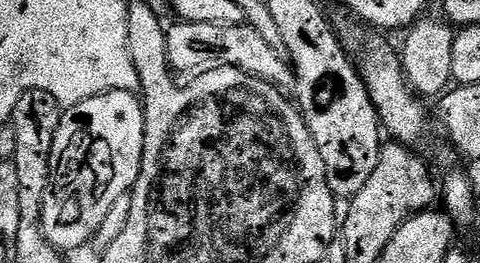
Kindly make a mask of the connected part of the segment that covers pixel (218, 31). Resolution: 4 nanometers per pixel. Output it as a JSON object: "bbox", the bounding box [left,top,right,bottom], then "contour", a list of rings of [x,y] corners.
{"bbox":[166,21,294,87],"contour":[[[174,21],[166,27],[166,59],[171,72],[179,76],[197,77],[217,67],[235,67],[268,81],[273,87],[294,87],[293,66],[249,25],[196,25]]]}

